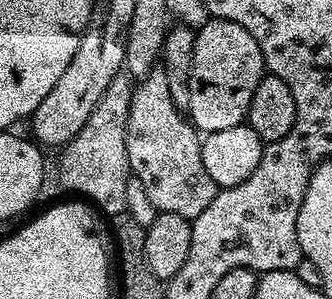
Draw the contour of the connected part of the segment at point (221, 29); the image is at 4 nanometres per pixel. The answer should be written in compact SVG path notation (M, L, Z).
M207 18L194 37L190 122L202 133L239 126L249 116L252 93L256 93L256 85L260 85L263 74L260 45L256 45L252 33L227 19Z

